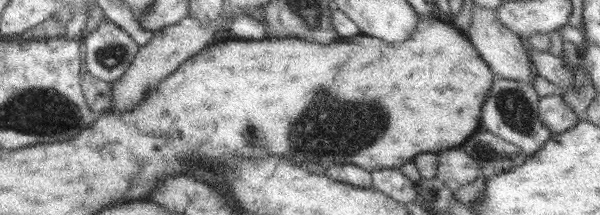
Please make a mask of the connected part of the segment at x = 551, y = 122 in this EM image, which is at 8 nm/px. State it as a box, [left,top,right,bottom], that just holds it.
[537,93,580,133]

